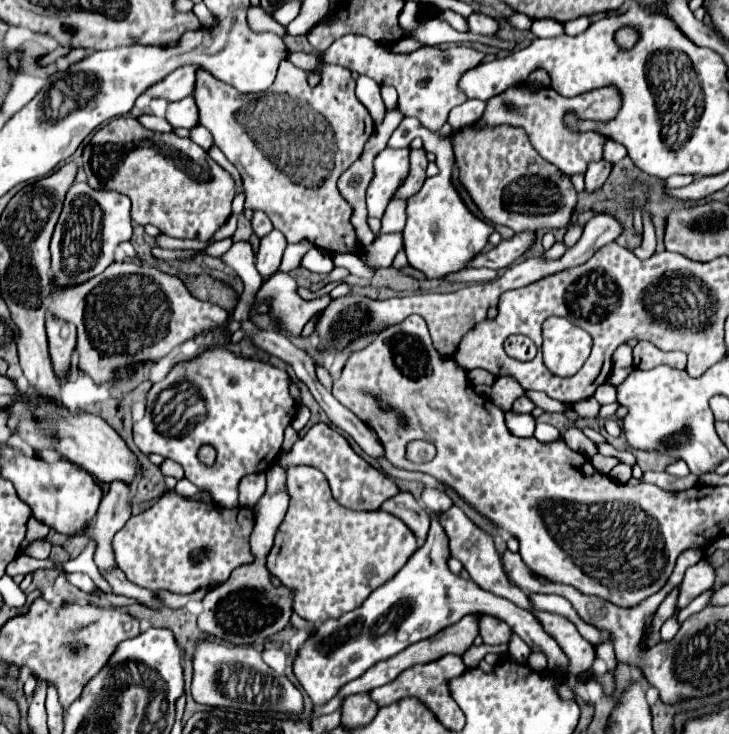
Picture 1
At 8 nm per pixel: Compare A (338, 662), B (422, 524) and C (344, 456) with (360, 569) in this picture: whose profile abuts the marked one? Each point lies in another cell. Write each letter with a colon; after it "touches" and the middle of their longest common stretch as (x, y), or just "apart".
A: touches (370, 593)
B: touches (404, 523)
C: touches (330, 488)

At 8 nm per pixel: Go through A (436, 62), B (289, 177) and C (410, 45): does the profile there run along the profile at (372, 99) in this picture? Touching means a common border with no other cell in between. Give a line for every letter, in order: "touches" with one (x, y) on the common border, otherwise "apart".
A: touches (372, 79)
B: touches (363, 104)
C: apart

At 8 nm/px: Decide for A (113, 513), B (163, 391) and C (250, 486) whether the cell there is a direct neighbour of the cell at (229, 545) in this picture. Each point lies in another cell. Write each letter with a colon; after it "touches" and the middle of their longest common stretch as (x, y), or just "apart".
A: touches (114, 536)
B: touches (224, 506)
C: touches (246, 507)

